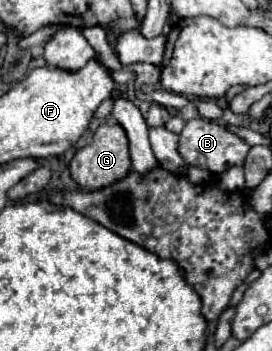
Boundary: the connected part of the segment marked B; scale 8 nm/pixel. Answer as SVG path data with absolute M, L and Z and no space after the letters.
M207 118L189 120L181 132L181 138L179 138L179 154L185 158L185 162L193 164L193 166L207 168L213 174L223 174L231 166L243 166L249 148L251 146L245 140L227 132L221 122L213 122Z

